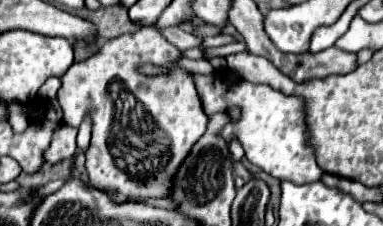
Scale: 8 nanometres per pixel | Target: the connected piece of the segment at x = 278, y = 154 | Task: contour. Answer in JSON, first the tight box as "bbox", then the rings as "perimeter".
{"bbox":[195,71,325,183],"perimeter":[[[215,71],[209,77],[195,75],[195,85],[207,115],[215,111],[227,111],[227,107],[231,105],[241,107],[243,115],[239,123],[229,121],[223,129],[223,137],[227,141],[237,137],[245,149],[245,157],[277,179],[289,179],[293,183],[321,181],[325,171],[315,163],[311,149],[305,145],[307,133],[303,125],[303,101],[299,101],[297,97],[287,97],[267,85],[251,85],[247,81],[227,83],[223,79],[225,75],[227,73],[221,75],[221,71]]]}

